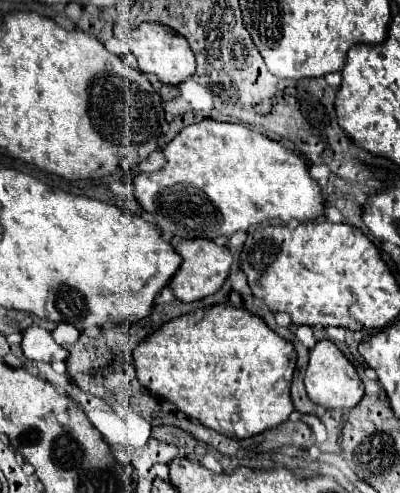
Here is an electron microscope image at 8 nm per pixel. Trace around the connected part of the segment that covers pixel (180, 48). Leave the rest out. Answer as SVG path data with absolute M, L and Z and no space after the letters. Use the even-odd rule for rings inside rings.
M153 21L141 23L127 37L127 45L133 51L133 55L137 57L139 69L143 73L157 75L157 79L165 85L179 85L181 81L189 79L195 71L195 57L193 57L193 51L189 47L187 39L183 35L179 35L177 31L169 29L167 25L153 23Z

